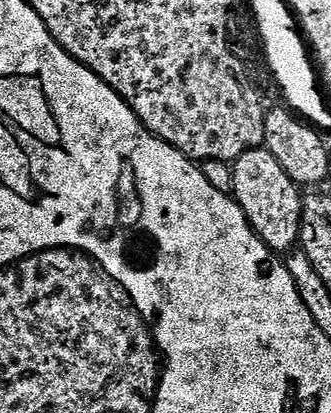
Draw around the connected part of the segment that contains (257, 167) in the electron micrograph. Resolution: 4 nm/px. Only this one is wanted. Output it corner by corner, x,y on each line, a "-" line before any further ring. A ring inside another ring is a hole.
263,146
252,148
234,161
232,174
234,186
231,195
248,220
249,229
256,233
264,247
276,254
295,249
300,239
302,192
290,174
278,166
278,158
274,158
274,154
270,154

